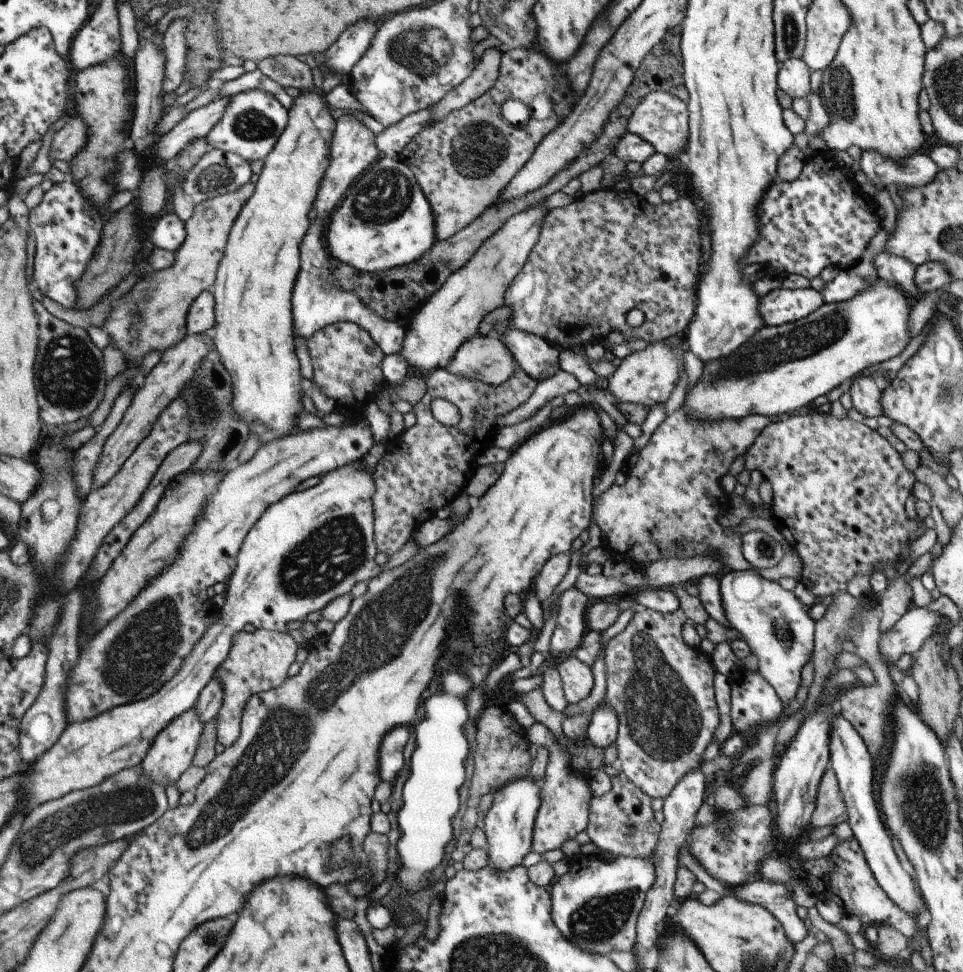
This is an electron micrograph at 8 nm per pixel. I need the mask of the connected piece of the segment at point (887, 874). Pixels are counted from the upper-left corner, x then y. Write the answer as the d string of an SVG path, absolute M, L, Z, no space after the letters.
M839 712L830 720L828 738L829 768L836 776L844 803L846 804L849 824L853 838L858 842L864 854L867 866L875 880L893 901L893 904L915 920L925 922L928 914L920 894L915 893L910 874L899 864L892 847L890 834L879 820L875 798L871 794L871 758L865 750L863 739Z

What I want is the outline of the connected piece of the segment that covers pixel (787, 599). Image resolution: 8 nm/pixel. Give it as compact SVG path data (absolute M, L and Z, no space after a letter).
M752 569L728 571L718 583L724 615L745 638L751 654L757 658L758 673L773 688L783 706L799 688L799 672L811 660L814 645L814 622L807 616L809 606L803 606L776 581L768 581Z

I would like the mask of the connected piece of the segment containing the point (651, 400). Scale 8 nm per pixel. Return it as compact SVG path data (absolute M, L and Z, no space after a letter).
M664 341L647 344L643 350L635 351L624 359L621 359L619 366L613 374L607 378L607 392L611 394L617 402L631 402L631 404L640 404L647 409L653 405L664 403L673 387L678 382L679 366L682 365L682 352L684 345L680 350L670 350L665 346Z

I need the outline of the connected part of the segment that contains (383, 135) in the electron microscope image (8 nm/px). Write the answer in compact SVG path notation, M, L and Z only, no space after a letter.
M422 108L375 135L375 146L381 156L397 158L403 147L432 122L432 110Z

